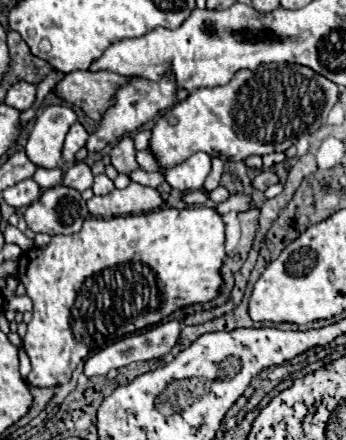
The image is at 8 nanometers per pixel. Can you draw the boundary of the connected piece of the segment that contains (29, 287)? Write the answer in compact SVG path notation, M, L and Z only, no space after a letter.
M188 206L188 208L158 208L152 212L144 212L144 214L128 214L128 216L116 216L112 220L98 220L98 218L86 218L84 226L80 232L76 234L58 234L52 236L52 242L46 248L32 248L28 252L24 252L18 260L18 280L26 286L26 294L30 296L30 300L34 302L34 316L28 324L28 332L24 336L24 348L32 360L32 372L28 374L28 384L30 386L60 386L66 384L72 378L72 372L76 370L76 366L86 360L94 350L106 348L112 342L134 334L138 330L144 330L148 326L154 326L158 322L162 322L166 316L170 316L172 312L192 306L192 304L204 304L210 302L214 298L218 298L220 294L220 286L222 286L222 274L220 268L224 264L226 252L224 252L224 222L222 216L216 212L216 208L212 206Z

